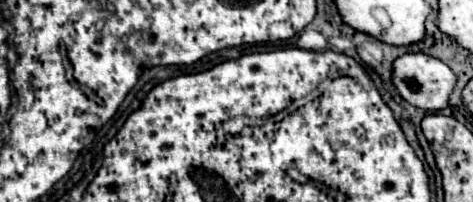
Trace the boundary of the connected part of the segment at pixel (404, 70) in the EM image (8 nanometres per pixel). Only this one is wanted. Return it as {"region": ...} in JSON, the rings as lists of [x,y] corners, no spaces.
{"region":[[[406,53],[394,61],[394,73],[392,81],[400,95],[414,107],[420,107],[424,111],[440,111],[448,107],[448,99],[456,87],[456,75],[452,69],[442,63],[436,57],[424,55],[424,53]]]}

